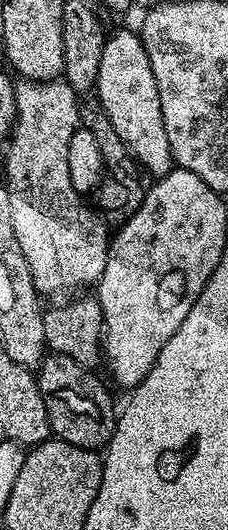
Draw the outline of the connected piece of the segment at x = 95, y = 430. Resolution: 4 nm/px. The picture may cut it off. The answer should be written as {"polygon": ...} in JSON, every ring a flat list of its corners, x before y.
{"polygon":[[48,352,38,367,38,385,42,400,46,404,46,416,51,433,61,442,69,442,80,446,83,450,99,451,107,447,112,438,118,414,115,409,112,411,112,398,108,395,107,388,92,373,89,367,70,360,70,356]]}

